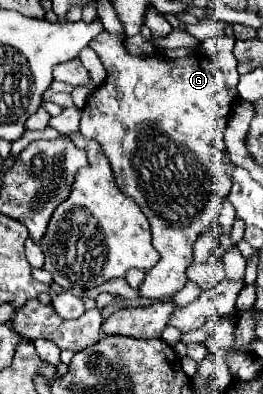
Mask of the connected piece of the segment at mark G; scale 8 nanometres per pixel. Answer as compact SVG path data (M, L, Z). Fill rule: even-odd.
M101 32L89 44L101 58L107 78L91 94L81 116L83 138L95 140L105 152L115 184L119 190L133 198L151 224L153 246L161 254L161 260L145 272L145 280L139 286L141 298L169 300L185 286L185 268L193 262L193 244L219 216L221 200L231 190L231 168L223 162L223 132L235 102L235 94L225 84L223 70L205 54L191 54L185 58L169 60L163 56L133 56L123 48L123 38L109 32Z

